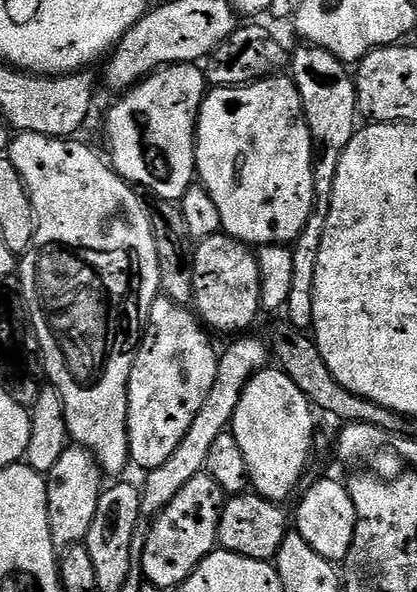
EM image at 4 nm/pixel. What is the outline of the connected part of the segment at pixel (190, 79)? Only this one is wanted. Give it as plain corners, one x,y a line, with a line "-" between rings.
199,63
194,64
170,64
158,69
156,72
151,72
145,80
135,84
133,88
128,89
119,97
120,100
108,112
108,117
104,120
104,132
108,135
108,152
110,163
116,172
127,180
129,184
135,186
137,189
143,190
145,193
153,192
153,197
161,200
170,200
178,202
185,194
188,188
191,188
194,181
197,179
196,175
196,119
200,116
200,107
204,101
206,93
209,91
210,85
205,69

